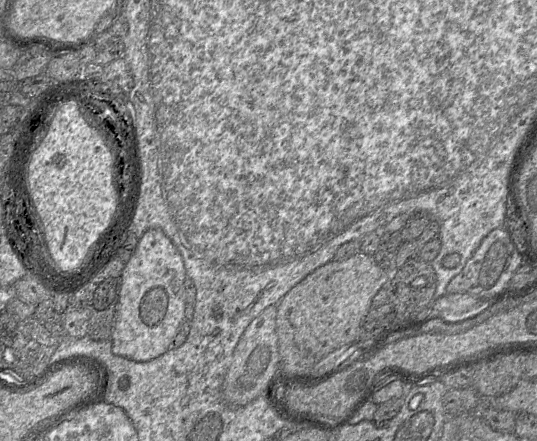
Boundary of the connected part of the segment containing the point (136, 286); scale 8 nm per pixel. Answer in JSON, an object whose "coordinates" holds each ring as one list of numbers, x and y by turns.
{"coordinates":[[149,229,139,240,121,276,111,334,112,352,136,362,167,352,184,316,186,269,178,248,161,229]]}

